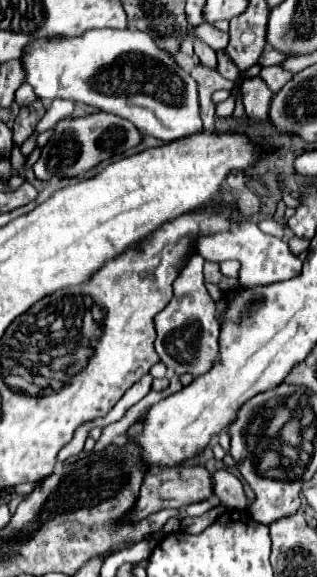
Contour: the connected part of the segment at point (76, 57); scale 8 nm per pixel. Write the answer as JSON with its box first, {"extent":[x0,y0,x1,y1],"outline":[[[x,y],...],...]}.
{"extent":[22,28,204,144],"outline":[[[92,28],[82,36],[38,38],[22,54],[26,82],[40,100],[74,100],[130,120],[164,144],[204,132],[196,82],[154,40],[136,28]]]}

